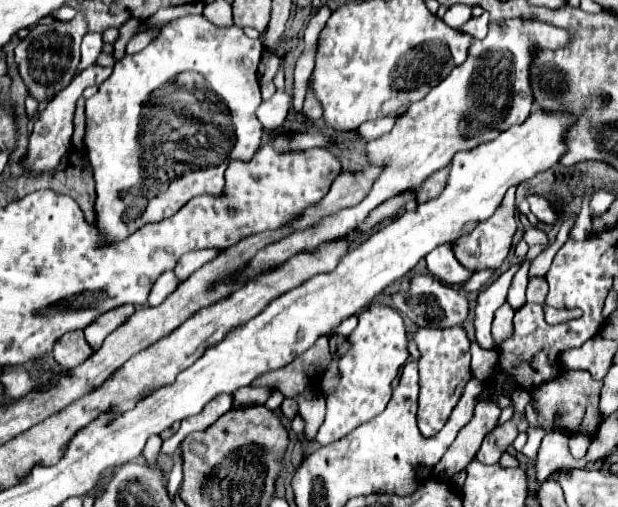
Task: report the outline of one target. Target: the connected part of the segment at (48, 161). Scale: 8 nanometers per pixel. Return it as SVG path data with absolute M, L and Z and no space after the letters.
M92 64L86 70L82 70L68 88L64 88L60 94L56 94L56 98L50 102L50 106L38 116L32 136L30 136L30 144L28 144L28 152L24 156L24 168L30 170L30 174L44 174L54 170L60 160L64 158L64 154L68 154L72 150L72 134L74 134L74 110L76 110L76 102L82 96L84 88L88 86L98 86L102 84L108 76L110 76L112 68L108 66L100 66L100 64Z

